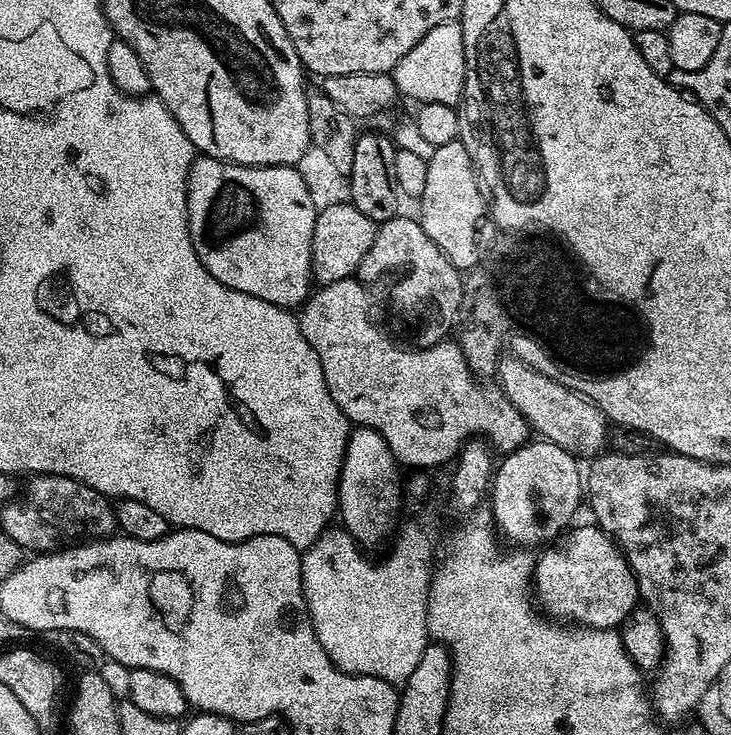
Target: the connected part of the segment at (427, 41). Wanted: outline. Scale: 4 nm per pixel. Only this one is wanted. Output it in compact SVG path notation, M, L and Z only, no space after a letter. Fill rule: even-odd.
M459 21L444 23L426 34L393 69L397 91L417 103L440 103L455 107L462 99L465 82L465 46Z

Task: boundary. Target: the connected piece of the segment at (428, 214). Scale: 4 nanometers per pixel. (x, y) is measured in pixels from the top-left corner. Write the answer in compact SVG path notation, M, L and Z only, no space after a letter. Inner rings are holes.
M457 138L445 145L433 147L427 162L426 190L422 190L418 201L418 219L426 234L430 234L430 238L440 247L442 254L448 256L451 264L455 268L467 270L483 258L484 239L488 236L489 228L486 223L486 197L476 167L472 165L472 156Z

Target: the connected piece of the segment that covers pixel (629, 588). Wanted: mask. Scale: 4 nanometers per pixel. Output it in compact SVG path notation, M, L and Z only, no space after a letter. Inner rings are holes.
M589 522L581 528L572 526L567 529L555 542L549 543L539 553L536 570L534 573L534 592L539 603L561 612L561 617L571 618L576 622L583 622L593 628L619 629L625 618L638 606L638 593L636 590L636 578L628 569L628 562L623 552L616 547L615 540L605 534L595 523Z

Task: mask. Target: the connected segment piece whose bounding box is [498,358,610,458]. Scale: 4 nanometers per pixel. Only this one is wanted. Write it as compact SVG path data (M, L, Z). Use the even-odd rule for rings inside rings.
M507 359L499 361L499 387L504 389L510 403L524 415L529 429L537 437L562 446L562 450L577 458L595 458L605 451L610 440L610 421L587 396L538 374L538 370L530 370L530 366L520 360Z

